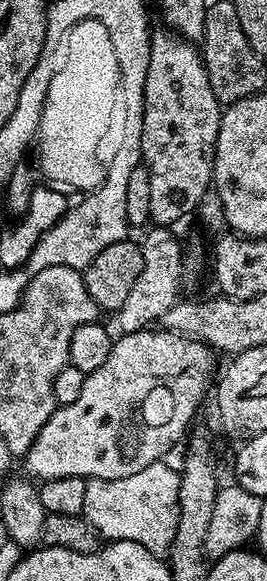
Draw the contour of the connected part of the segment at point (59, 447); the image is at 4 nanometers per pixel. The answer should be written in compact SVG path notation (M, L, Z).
M148 328L138 330L135 333L123 334L112 341L109 357L101 364L101 367L88 374L83 379L82 388L78 396L73 400L73 404L56 407L49 420L46 421L41 432L34 443L23 456L25 461L24 470L32 479L44 482L49 479L61 479L80 477L84 480L97 479L121 479L131 476L146 468L151 463L162 461L165 455L179 440L186 437L186 432L191 420L194 418L207 390L213 368L215 366L216 353L204 342L199 342L193 338L186 338L175 331L167 331L162 328Z

